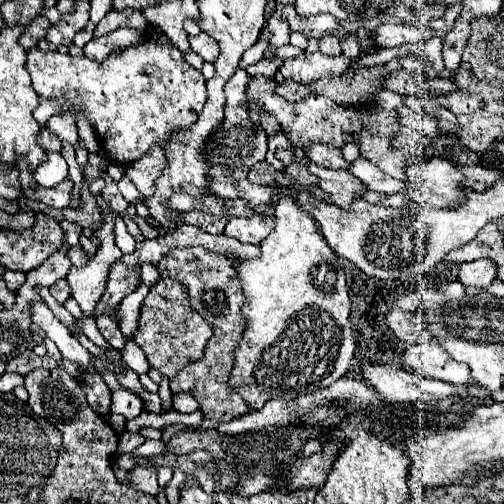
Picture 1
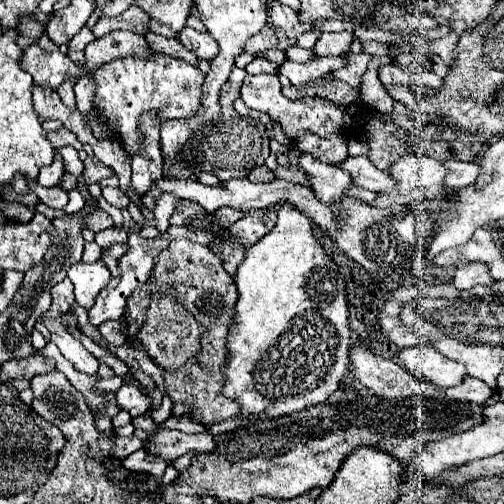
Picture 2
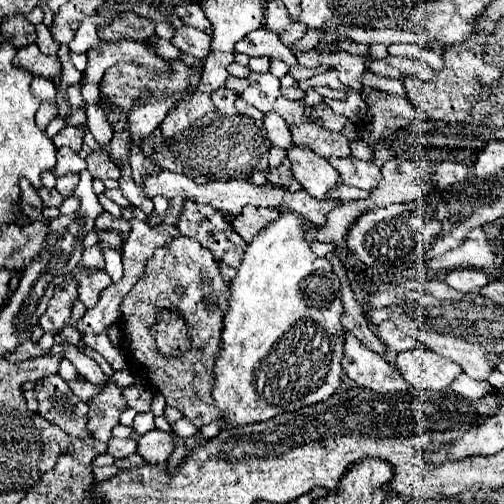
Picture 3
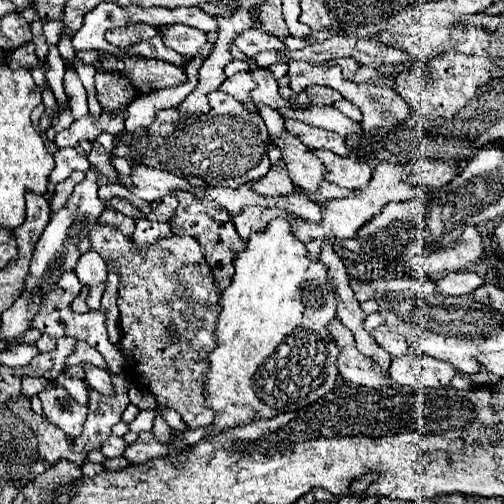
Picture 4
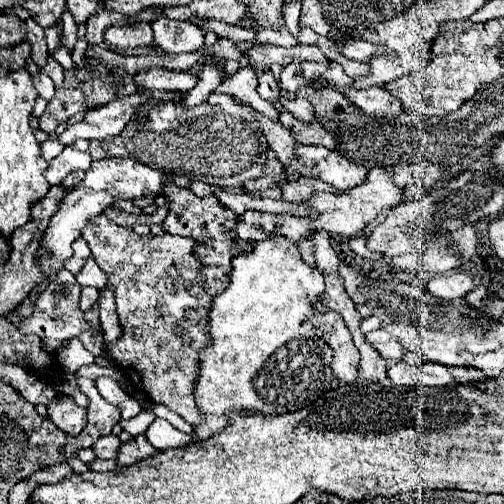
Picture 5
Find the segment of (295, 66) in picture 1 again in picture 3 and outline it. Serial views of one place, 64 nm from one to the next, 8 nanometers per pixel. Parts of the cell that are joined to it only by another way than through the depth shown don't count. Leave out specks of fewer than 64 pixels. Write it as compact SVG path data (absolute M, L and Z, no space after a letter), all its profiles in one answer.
M318 66L318 68L290 68L290 76L294 78L294 80L306 80L306 78L310 78L310 76L316 76L316 74L320 74L320 72L326 72L328 70L328 66Z

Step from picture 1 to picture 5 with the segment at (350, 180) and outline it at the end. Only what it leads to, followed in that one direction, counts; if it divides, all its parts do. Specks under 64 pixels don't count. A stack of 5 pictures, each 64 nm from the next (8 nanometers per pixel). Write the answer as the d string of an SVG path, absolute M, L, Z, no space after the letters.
M256 114L256 122L260 124L260 130L266 136L268 148L274 150L276 158L282 164L290 164L290 160L294 158L294 138L292 138L290 130L284 128L280 120L270 120L262 114Z

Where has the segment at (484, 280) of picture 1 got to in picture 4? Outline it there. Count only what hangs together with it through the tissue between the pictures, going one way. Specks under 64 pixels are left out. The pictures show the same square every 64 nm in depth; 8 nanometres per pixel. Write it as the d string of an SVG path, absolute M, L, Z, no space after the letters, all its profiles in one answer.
M450 272L444 278L434 280L436 290L446 296L464 296L472 294L484 280L472 272Z

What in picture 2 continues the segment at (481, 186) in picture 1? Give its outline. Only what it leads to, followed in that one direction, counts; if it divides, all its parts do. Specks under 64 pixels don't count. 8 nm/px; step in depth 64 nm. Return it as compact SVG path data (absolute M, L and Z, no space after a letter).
M448 160L444 162L448 166L448 176L446 176L446 186L448 188L464 188L464 186L474 186L480 166L474 162L456 162Z

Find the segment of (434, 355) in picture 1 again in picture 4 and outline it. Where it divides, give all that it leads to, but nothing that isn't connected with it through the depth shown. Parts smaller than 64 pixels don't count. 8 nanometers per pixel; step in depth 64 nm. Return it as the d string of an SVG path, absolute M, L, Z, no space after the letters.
M402 356L392 360L388 374L402 386L444 388L450 384L456 370L452 364L430 356Z

